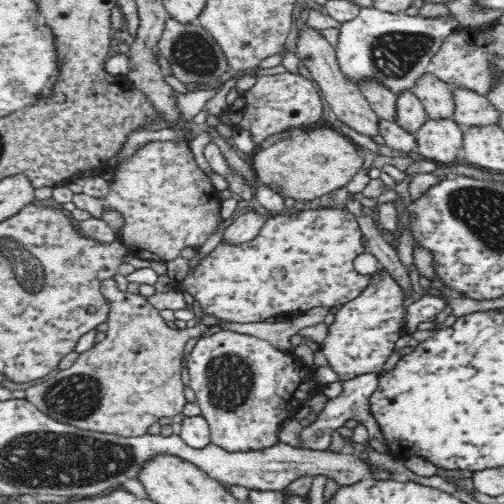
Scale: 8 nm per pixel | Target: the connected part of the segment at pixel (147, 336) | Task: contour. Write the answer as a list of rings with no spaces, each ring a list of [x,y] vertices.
[[[113,277],[100,282],[100,293],[106,298],[109,306],[105,338],[78,354],[68,368],[54,370],[42,378],[39,384],[30,385],[24,390],[25,398],[62,424],[82,430],[117,434],[121,437],[142,436],[146,434],[148,427],[160,418],[176,416],[183,412],[187,402],[182,391],[185,385],[180,379],[183,350],[190,339],[201,337],[208,326],[204,323],[183,329],[168,326],[159,310],[146,302],[144,295],[120,291]]]

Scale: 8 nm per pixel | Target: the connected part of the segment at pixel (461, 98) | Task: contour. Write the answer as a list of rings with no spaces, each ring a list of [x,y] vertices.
[[[452,87],[455,108],[453,120],[462,127],[486,126],[499,123],[500,112],[485,97],[472,90]]]

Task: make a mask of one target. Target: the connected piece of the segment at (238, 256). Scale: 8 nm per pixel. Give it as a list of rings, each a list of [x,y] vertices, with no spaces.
[[[343,206],[302,209],[290,214],[283,211],[267,217],[256,238],[248,242],[234,244],[222,238],[204,259],[200,259],[195,267],[190,267],[181,281],[177,284],[170,281],[170,286],[190,294],[206,316],[219,322],[244,324],[264,322],[270,317],[293,318],[318,307],[342,306],[362,294],[368,288],[372,275],[358,273],[352,262],[366,252],[369,249],[360,225]]]

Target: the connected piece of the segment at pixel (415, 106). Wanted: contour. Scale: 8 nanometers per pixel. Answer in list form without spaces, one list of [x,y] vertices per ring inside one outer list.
[[[400,90],[394,92],[394,95],[396,95],[395,122],[414,134],[424,122],[427,122],[427,115],[420,99],[410,90]]]

